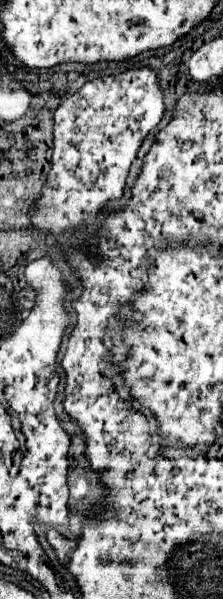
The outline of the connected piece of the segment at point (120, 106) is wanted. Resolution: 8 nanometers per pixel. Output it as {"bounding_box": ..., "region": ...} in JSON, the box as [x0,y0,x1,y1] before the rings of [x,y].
{"bounding_box":[29,68,165,236],"region":[[[129,68],[123,74],[95,78],[87,82],[79,92],[65,98],[53,116],[55,124],[53,124],[51,170],[47,174],[41,196],[29,210],[31,224],[37,230],[49,232],[53,236],[61,236],[65,232],[73,232],[73,228],[93,224],[97,214],[107,202],[119,200],[123,196],[131,162],[135,160],[137,150],[143,144],[143,138],[163,118],[163,112],[165,112],[163,86],[151,68]]]}

